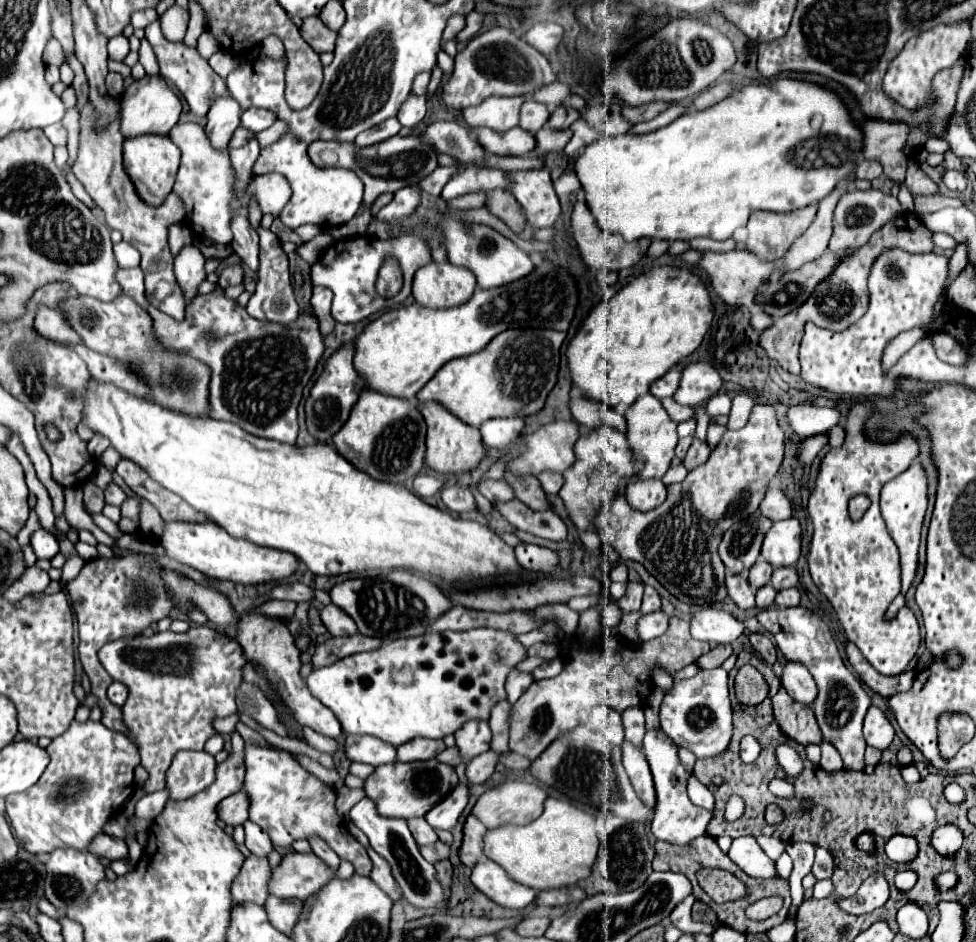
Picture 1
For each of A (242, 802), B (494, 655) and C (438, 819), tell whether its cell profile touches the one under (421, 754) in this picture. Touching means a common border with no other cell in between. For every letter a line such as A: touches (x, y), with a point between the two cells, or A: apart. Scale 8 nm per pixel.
A: apart
B: touches (419, 737)
C: apart

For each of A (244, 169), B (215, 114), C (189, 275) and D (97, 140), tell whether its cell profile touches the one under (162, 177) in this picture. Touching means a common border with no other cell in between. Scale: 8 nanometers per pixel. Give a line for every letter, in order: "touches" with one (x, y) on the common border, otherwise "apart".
A: apart
B: apart
C: apart
D: touches (133, 183)

